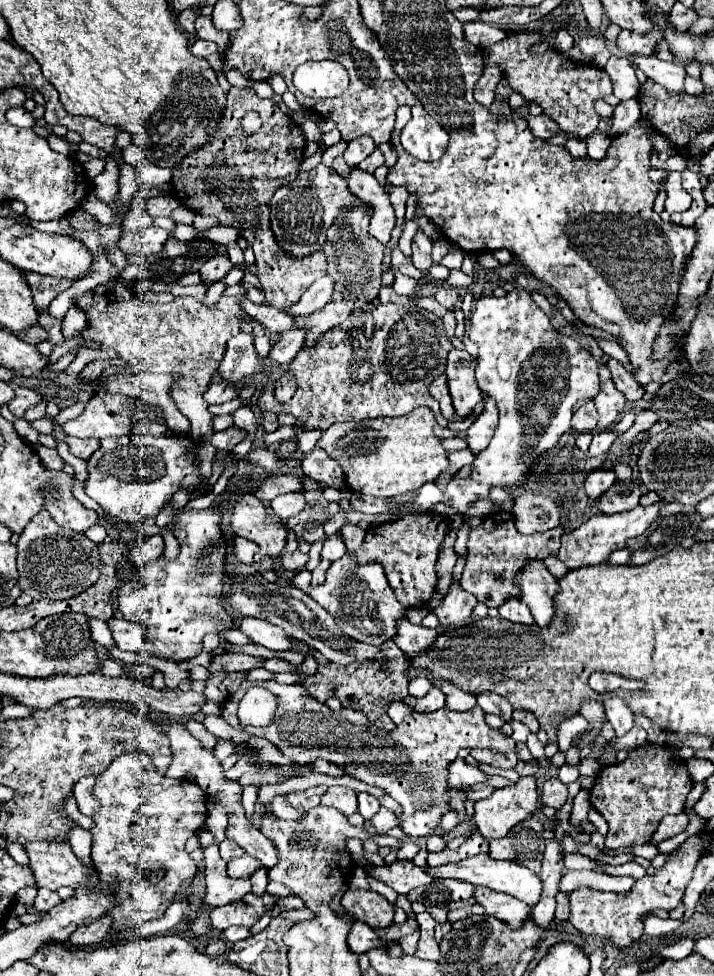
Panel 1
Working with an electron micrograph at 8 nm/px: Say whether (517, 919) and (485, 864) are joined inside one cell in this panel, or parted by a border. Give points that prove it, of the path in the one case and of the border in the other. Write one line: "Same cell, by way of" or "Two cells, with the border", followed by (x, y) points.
Two cells, with the border (475, 887), (485, 886), (486, 888), (496, 890), (496, 892), (504, 892), (504, 894), (519, 898), (532, 907)

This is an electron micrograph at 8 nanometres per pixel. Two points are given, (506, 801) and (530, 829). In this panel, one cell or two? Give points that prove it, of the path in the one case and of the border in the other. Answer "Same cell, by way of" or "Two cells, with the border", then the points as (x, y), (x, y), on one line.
Two cells, with the border (489, 842), (493, 839), (503, 838), (506, 834), (508, 834), (508, 832), (513, 827), (516, 827), (520, 822), (522, 822), (522, 820), (527, 820)

